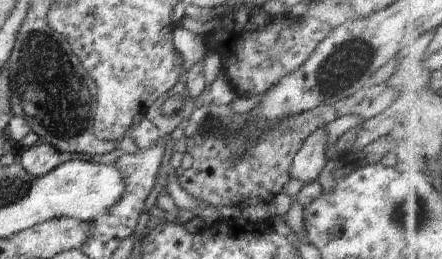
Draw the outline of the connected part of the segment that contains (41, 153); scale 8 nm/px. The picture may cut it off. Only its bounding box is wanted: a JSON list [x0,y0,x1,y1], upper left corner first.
[20,142,60,177]

